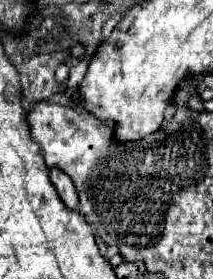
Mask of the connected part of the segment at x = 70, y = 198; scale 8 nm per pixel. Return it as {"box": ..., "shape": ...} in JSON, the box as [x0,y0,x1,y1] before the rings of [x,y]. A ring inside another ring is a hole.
{"box":[50,169,78,209],"shape":[[[50,169],[50,181],[54,183],[60,199],[70,207],[74,209],[76,203],[78,203],[78,195],[76,195],[76,189],[74,189],[74,183],[70,181],[70,177],[66,173],[62,173],[60,169]]]}

